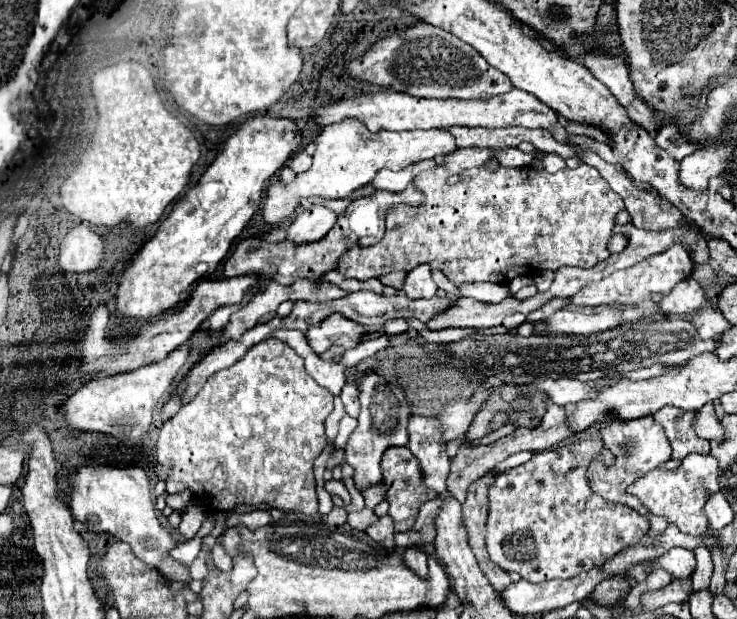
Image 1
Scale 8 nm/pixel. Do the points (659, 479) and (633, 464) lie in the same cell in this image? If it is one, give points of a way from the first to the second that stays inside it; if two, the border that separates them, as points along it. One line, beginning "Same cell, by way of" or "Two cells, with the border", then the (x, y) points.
Two cells, with the border (642, 476), (645, 476), (647, 473), (649, 473), (649, 471), (662, 467)

